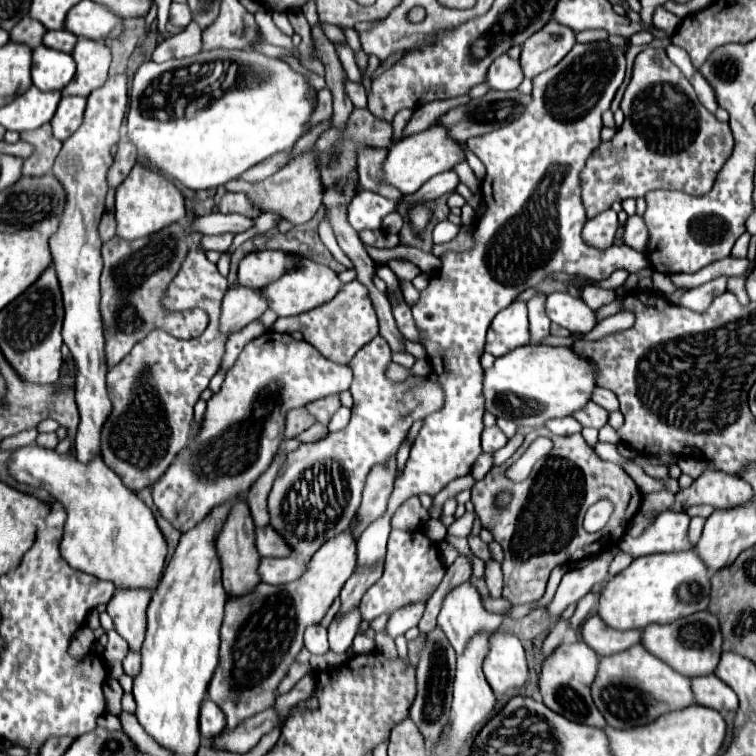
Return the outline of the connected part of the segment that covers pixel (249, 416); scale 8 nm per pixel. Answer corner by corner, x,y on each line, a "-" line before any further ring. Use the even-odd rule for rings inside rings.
274,331
252,339
226,373
220,391
208,401
198,433
190,437
188,447
176,455
166,475
150,485
154,505
164,519
180,533
186,533
198,525
212,507
248,491
268,469
284,441
282,431
290,409
304,407
326,395
342,393
350,383
350,365
338,365
326,359
306,341
296,341
292,335

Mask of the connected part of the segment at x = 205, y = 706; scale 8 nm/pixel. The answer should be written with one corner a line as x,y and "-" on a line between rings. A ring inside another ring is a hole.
206,697
200,707
200,733
202,733
202,737
210,739
210,737
222,733
224,727
226,727
226,717
222,715
222,709
212,699

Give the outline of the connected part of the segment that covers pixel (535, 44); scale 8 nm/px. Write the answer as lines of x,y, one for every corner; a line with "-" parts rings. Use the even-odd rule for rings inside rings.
550,19
542,31
536,31
522,45
522,71
528,79
534,79
538,73
554,67
562,57
574,47
576,33
570,27
562,27
558,21

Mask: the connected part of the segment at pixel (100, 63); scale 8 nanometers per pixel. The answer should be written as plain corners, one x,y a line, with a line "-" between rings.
78,39
72,53
76,61
74,79
62,89
62,95
80,95
88,97
94,89
100,89
108,77
110,67
110,49
102,41

